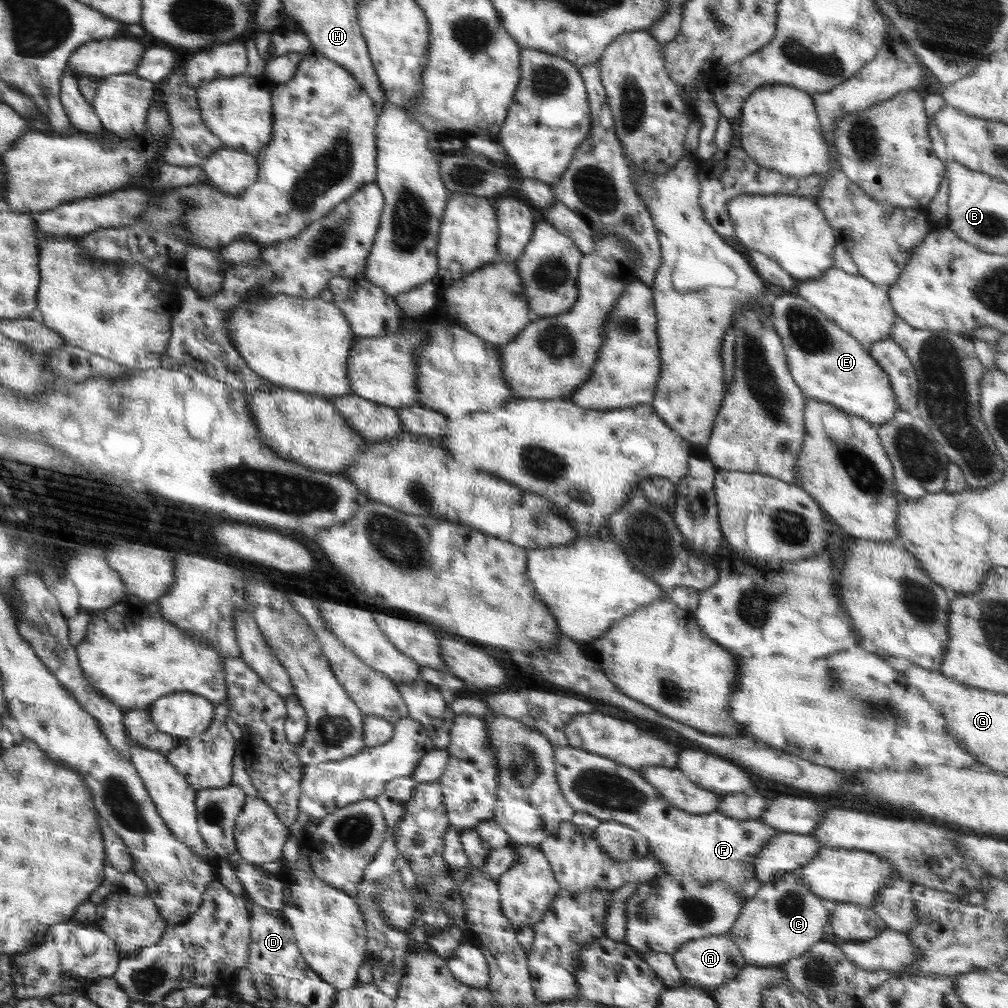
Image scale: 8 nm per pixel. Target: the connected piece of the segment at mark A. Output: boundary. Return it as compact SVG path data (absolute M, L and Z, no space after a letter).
M729 935L697 938L686 942L674 952L674 963L682 973L682 980L686 986L697 989L711 990L717 986L725 985L736 978L736 974L744 968L746 962L738 945Z

